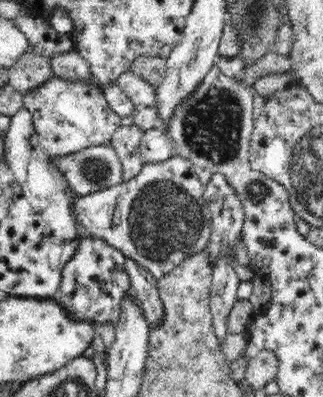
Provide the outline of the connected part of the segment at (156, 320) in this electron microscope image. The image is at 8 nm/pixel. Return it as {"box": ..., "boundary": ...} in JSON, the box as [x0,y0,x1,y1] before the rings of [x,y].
{"box":[122,254,165,328],"boundary":[[[123,254],[122,264],[151,328],[161,327],[165,319],[165,306],[157,285],[158,278],[131,256]]]}

